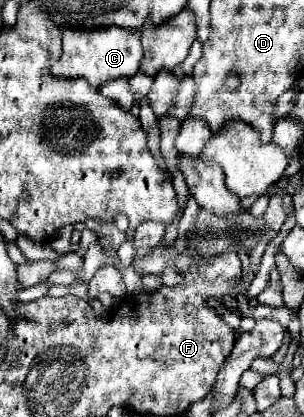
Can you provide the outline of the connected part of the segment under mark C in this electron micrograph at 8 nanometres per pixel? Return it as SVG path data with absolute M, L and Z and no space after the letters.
M122 27L108 29L62 29L64 33L64 53L52 65L52 75L56 79L86 79L94 89L100 89L112 79L128 79L132 73L138 73L142 59L140 31L128 31Z

